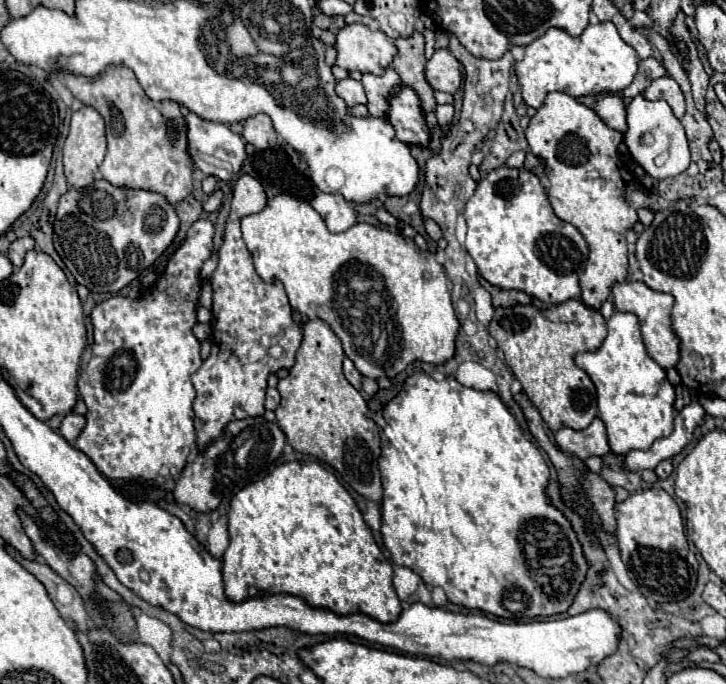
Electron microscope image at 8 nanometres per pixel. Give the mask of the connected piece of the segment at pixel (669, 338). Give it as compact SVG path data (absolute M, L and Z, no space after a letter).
M626 281L626 283L616 283L612 287L612 299L614 299L614 307L618 311L634 313L640 319L640 325L642 325L642 331L644 331L642 341L646 345L648 355L662 369L674 367L678 363L678 359L680 359L680 355L678 355L678 339L672 333L672 321L670 321L670 311L672 311L672 305L674 305L674 297L670 297L668 293L654 291L646 283L630 283L630 281Z

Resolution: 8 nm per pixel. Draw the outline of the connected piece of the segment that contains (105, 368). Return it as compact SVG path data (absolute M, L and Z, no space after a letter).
M198 219L186 235L182 247L172 255L166 265L164 277L150 289L148 297L128 299L110 297L94 307L94 343L90 349L90 359L80 373L78 393L82 395L88 413L86 427L76 439L76 447L90 457L96 469L108 479L146 479L154 483L164 481L164 471L176 479L194 449L194 411L192 403L196 399L196 389L190 377L200 369L200 343L192 335L196 323L198 295L200 295L200 267L210 257L214 237L214 225L208 219Z

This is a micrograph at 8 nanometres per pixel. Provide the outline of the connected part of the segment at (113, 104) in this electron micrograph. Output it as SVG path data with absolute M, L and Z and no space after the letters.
M110 67L102 75L88 79L88 77L74 77L72 73L58 71L56 77L72 91L76 99L94 107L106 121L106 137L108 137L108 153L100 165L100 175L114 187L122 189L144 189L152 193L160 193L166 197L170 205L186 199L192 193L192 161L186 153L186 121L180 113L180 105L174 101L152 101L146 97L144 89L140 87L138 79L130 69Z

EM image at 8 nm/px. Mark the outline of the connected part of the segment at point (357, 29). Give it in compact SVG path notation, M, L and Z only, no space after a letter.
M344 25L336 33L336 65L346 71L384 73L396 55L394 43L382 33L366 25Z

